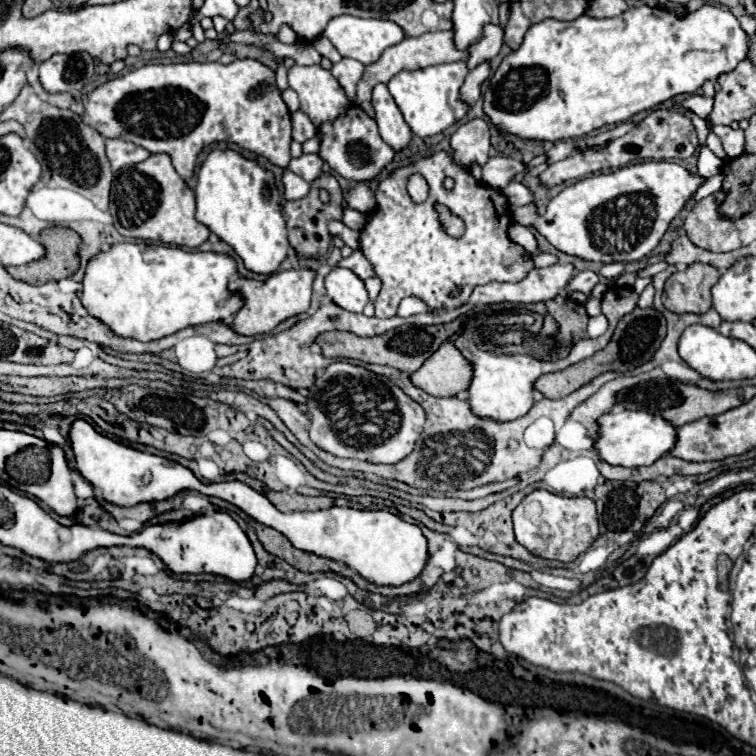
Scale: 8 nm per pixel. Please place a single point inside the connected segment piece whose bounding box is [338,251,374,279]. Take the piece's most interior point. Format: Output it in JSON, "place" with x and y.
{"place":[356,262]}

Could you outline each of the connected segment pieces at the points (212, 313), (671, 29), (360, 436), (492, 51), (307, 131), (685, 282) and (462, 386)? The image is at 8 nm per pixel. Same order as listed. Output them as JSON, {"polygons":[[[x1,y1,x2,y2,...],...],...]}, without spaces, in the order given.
{"polygons":[[[118,243,112,245,110,251,102,251,90,259,82,281,82,301,88,313,100,317,100,321,104,321,116,335,138,341,154,341,190,325,228,321,236,315,244,305,244,297,228,289,228,281,234,273,236,261,224,253,182,251,178,247,156,243]],[[640,5,640,7,632,7,626,9,622,15,618,17,610,17,610,19,596,19,590,15,578,17,576,21,558,21,558,19,546,19,542,23,532,25,526,31,526,37,520,45,520,49,512,51,510,55,504,57,504,61,500,63,498,71,490,77,488,87,484,89,484,113,490,117,490,121,500,127,506,133,524,137,524,139,536,139,536,141,562,141,562,139,576,139,576,137,584,137,596,129,602,129,606,125,616,125,616,123,624,123,628,119,632,119,636,113,648,111,676,95,692,95,696,93,696,89,700,89,706,81,716,81,720,75,730,73,736,69,736,65,740,61,744,61,750,55,750,37,742,31,738,19,730,13,728,7,722,5,702,5,696,11,690,11,682,17,678,17,674,11,670,9,662,9,662,7,648,7,648,5]],[[336,361,318,371,308,391,306,417,310,419,310,439,326,453,342,459,398,463,412,451,426,421,424,409,396,383,348,361]],[[486,23,484,31,482,31,482,37,478,39,478,43,474,43,470,47,468,67,474,69,480,61,488,61,488,59,496,57,498,51,500,51,500,47,502,47,502,37,504,37,504,31,502,31,500,25]],[[302,111,292,113,292,127,294,127,292,139,298,141,298,143,304,143,304,141,308,141,310,137,316,135,316,127,314,127,312,121,308,119,308,115,302,113]],[[692,263,686,271,676,271,666,279,664,293,662,293,662,303,668,311,672,313,706,313,712,307,712,297,710,289,718,281,720,273,706,263]],[[446,341,440,349,412,375,412,383,436,397,464,393,474,377,470,361,456,349,454,341]]]}

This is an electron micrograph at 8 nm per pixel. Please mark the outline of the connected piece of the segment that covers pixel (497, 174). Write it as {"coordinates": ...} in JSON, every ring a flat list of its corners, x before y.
{"coordinates":[[490,157,482,167,482,181,490,187,504,189,516,173,520,173,520,161,510,157]]}

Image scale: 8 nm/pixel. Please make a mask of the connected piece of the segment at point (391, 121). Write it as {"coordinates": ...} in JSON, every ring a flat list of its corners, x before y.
{"coordinates":[[378,83,372,91,372,105,376,111,376,123,380,129,382,139,392,145,392,149,400,151,410,143,412,131,406,125,398,105,394,103,392,95,388,93,386,83]]}

